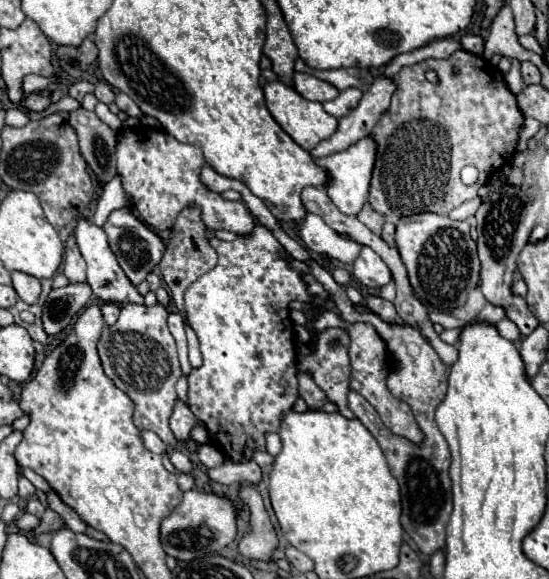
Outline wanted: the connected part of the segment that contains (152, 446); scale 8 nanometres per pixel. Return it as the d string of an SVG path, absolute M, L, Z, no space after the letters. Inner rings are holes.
M141 432L141 436L143 436L145 446L147 446L151 452L155 452L155 454L165 454L165 452L167 452L167 446L161 442L161 438L159 438L155 432Z

